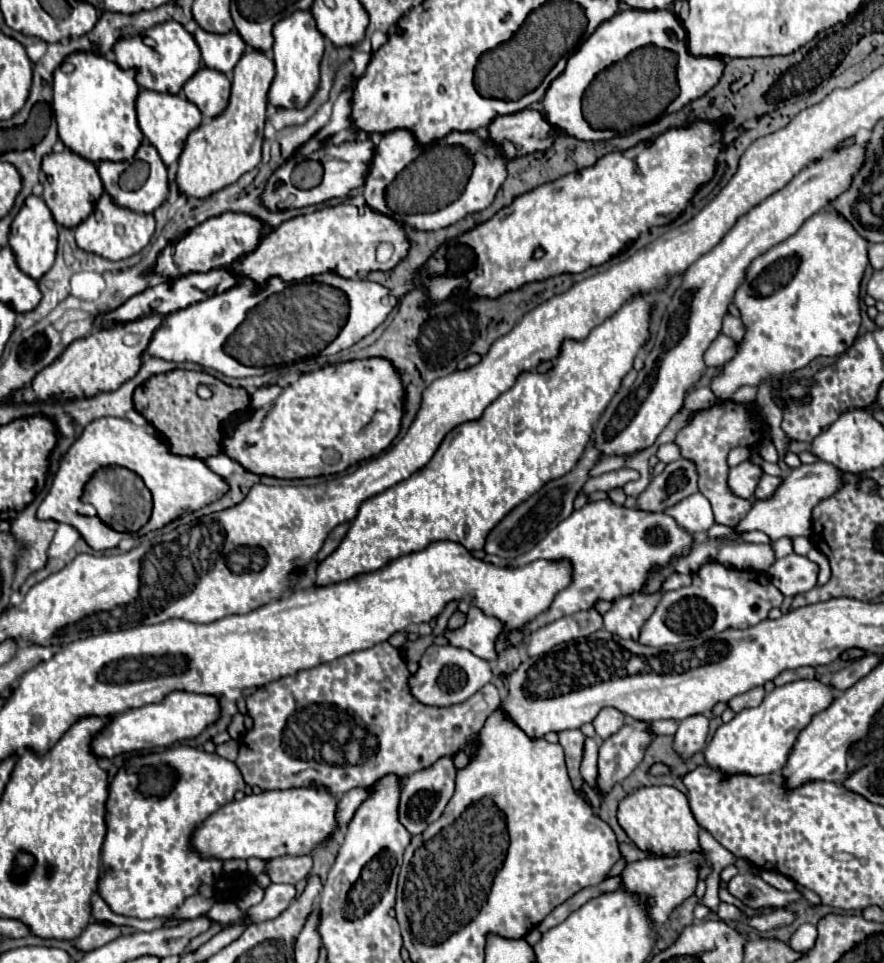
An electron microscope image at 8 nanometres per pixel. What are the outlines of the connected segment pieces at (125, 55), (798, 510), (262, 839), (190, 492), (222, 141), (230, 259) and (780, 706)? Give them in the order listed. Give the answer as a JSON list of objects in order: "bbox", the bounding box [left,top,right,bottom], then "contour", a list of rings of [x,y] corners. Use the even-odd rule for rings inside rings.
[{"bbox":[113,22,201,94],"contour":[[[163,22],[161,26],[153,26],[145,32],[145,36],[151,36],[157,42],[155,50],[145,46],[141,36],[123,38],[117,42],[113,50],[117,56],[119,68],[135,70],[137,84],[147,90],[179,94],[183,84],[201,68],[201,52],[199,52],[195,38],[179,22]]]},{"bbox":[735,462,841,540],"contour":[[[815,462],[809,466],[799,466],[793,468],[791,474],[781,478],[781,484],[773,492],[771,498],[765,500],[753,500],[747,516],[735,526],[739,534],[751,532],[751,530],[761,530],[765,532],[771,540],[777,540],[781,536],[809,536],[809,526],[811,526],[811,510],[813,506],[821,500],[833,494],[841,486],[841,472],[827,464],[827,462]]]},{"bbox":[191,790,337,860],"contour":[[[267,790],[263,794],[245,796],[239,802],[231,802],[203,820],[191,832],[191,848],[201,858],[215,858],[215,860],[231,860],[231,858],[261,858],[271,860],[283,854],[313,854],[313,848],[333,836],[337,832],[335,822],[335,808],[337,796],[325,794],[325,790]]]},{"bbox":[37,418,229,550],"contour":[[[99,418],[97,422],[91,422],[83,430],[81,438],[67,452],[49,494],[45,496],[45,500],[41,502],[37,510],[37,518],[71,524],[73,528],[81,532],[81,536],[93,550],[107,550],[107,548],[115,548],[123,538],[129,538],[129,536],[137,538],[151,530],[159,530],[165,524],[179,518],[181,514],[195,512],[219,500],[227,492],[229,492],[229,484],[219,474],[215,474],[203,460],[171,454],[169,444],[165,444],[165,438],[151,424],[135,426],[133,422],[121,420],[121,418]],[[109,466],[121,466],[139,474],[145,486],[153,494],[153,514],[149,522],[137,532],[131,532],[131,534],[117,532],[105,522],[101,522],[99,516],[83,516],[77,512],[85,484],[93,478],[97,470],[109,468]]]},{"bbox":[177,50,275,198],"contour":[[[257,50],[245,52],[233,70],[233,88],[229,106],[223,114],[213,120],[203,122],[193,134],[189,134],[185,150],[179,158],[177,170],[177,188],[179,194],[187,198],[209,198],[221,188],[237,182],[245,172],[253,170],[261,162],[261,144],[263,144],[263,126],[265,126],[265,108],[267,92],[275,76],[273,62]]]},{"bbox":[155,212,265,278],"contour":[[[223,212],[221,216],[209,218],[201,226],[193,228],[189,234],[171,242],[157,258],[155,270],[157,274],[167,276],[167,278],[179,278],[189,272],[209,272],[213,268],[229,268],[233,262],[237,262],[239,258],[247,256],[249,252],[257,248],[263,226],[265,226],[263,220],[251,214]]]},{"bbox":[705,680,833,778],"contour":[[[797,680],[775,688],[757,708],[747,708],[739,712],[731,722],[721,724],[713,740],[705,748],[705,764],[725,778],[735,774],[763,776],[779,772],[797,740],[799,732],[809,724],[809,720],[825,710],[833,700],[833,690],[819,680]]]}]

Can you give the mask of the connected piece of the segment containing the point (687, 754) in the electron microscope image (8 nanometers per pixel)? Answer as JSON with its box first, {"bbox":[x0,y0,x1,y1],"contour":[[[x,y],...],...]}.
{"bbox":[673,714,709,760],"contour":[[[703,714],[685,718],[685,722],[679,724],[679,730],[673,738],[673,750],[683,760],[689,760],[693,754],[697,754],[705,748],[707,730],[709,730],[709,720]]]}

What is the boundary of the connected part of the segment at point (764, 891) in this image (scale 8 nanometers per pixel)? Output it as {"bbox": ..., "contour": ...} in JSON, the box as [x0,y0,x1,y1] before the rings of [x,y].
{"bbox":[729,872,801,908],"contour":[[[739,872],[729,880],[729,892],[741,900],[749,908],[785,908],[785,906],[801,898],[801,893],[794,889],[781,892],[767,884],[761,876],[751,872]]]}

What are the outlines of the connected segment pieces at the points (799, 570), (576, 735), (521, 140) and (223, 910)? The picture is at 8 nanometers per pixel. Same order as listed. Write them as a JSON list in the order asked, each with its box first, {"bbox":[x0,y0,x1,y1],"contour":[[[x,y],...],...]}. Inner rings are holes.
[{"bbox":[767,554,819,596],"contour":[[[789,554],[785,558],[775,560],[775,564],[767,570],[771,574],[771,582],[785,594],[795,596],[811,590],[817,584],[819,566],[811,562],[807,556]]]},{"bbox":[559,730,585,792],"contour":[[[565,730],[559,734],[559,744],[565,750],[568,774],[571,776],[576,792],[580,791],[583,786],[583,778],[579,772],[581,758],[583,758],[583,742],[585,742],[585,736],[581,734],[581,730]]]},{"bbox":[489,108,555,158],"contour":[[[529,108],[517,114],[495,118],[489,126],[489,140],[501,146],[505,158],[547,150],[553,146],[555,136],[555,126],[551,126],[541,112]]]},{"bbox":[207,902,241,922],"contour":[[[215,902],[213,908],[207,912],[207,916],[213,920],[213,922],[237,922],[237,918],[241,918],[241,910],[233,904],[233,902]]]}]

